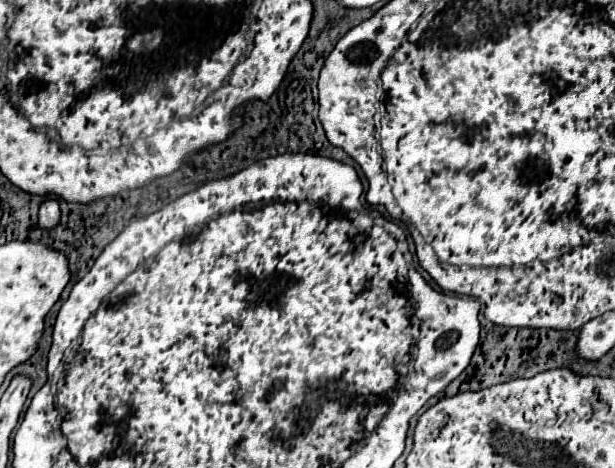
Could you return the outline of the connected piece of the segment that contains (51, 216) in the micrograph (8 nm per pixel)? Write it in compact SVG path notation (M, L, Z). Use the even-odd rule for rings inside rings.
M46 199L40 203L40 227L52 229L58 225L60 219L60 207L56 199Z

